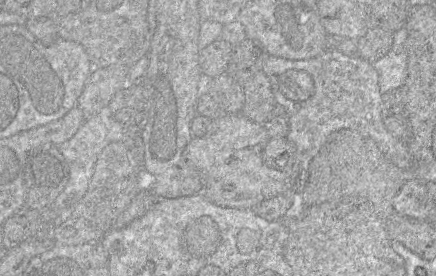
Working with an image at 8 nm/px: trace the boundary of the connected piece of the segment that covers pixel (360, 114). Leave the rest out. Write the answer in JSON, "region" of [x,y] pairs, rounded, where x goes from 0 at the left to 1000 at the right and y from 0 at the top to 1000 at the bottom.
{"region":[[[748,178],[734,199],[697,217],[617,203],[601,257],[619,290],[635,380],[647,384],[663,424],[656,500],[679,533],[667,623],[670,692],[695,696],[716,576],[752,493],[780,467],[814,471],[851,500],[894,587],[929,623],[940,616],[943,562],[933,529],[876,438],[876,341],[853,228],[794,203],[771,178]]]}

